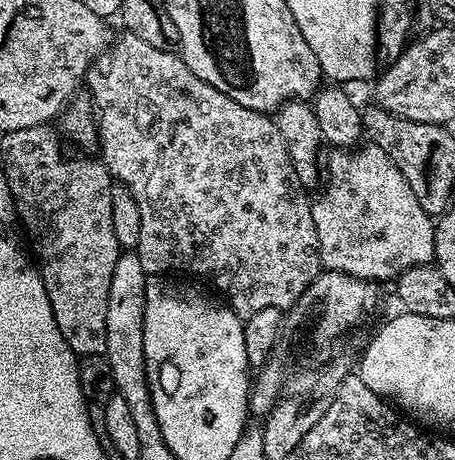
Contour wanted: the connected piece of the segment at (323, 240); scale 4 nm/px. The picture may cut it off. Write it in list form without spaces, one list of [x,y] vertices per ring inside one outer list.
[[[364,144],[355,152],[352,150],[331,151],[332,155],[326,158],[326,181],[323,183],[324,191],[320,195],[311,199],[312,215],[314,216],[314,228],[318,232],[318,252],[320,253],[320,264],[324,270],[337,270],[343,274],[349,274],[355,278],[365,278],[367,282],[375,282],[383,284],[384,281],[395,280],[400,277],[402,272],[406,272],[415,266],[429,265],[435,259],[434,252],[434,232],[436,231],[436,222],[433,215],[426,212],[426,208],[422,208],[422,204],[418,204],[418,196],[414,196],[414,192],[410,189],[410,184],[406,184],[406,180],[402,176],[402,172],[398,172],[398,168],[394,164],[394,160],[390,160],[390,156],[386,152],[382,152],[382,148],[371,144]]]

